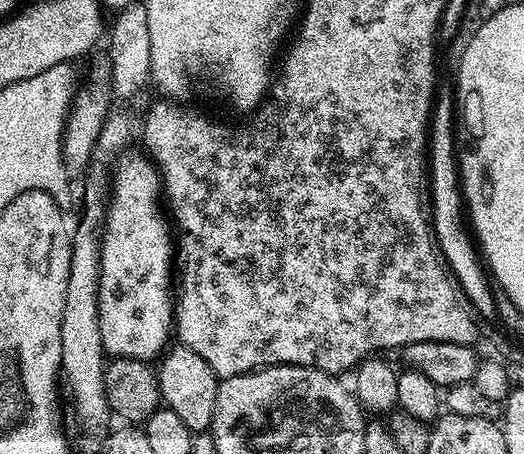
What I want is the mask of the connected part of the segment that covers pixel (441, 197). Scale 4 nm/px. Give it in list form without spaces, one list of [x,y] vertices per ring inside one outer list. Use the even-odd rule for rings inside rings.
[[[453,101],[440,102],[433,111],[432,129],[428,134],[428,202],[432,207],[434,237],[440,253],[446,257],[446,265],[450,267],[450,273],[456,276],[466,298],[474,307],[475,315],[482,320],[493,319],[495,313],[490,291],[491,283],[488,281],[487,271],[480,261],[479,251],[472,241],[471,231],[464,221],[464,199],[460,189],[460,175],[456,161],[456,130],[455,127],[454,130],[450,127],[450,121],[453,118],[455,121],[456,118],[456,106]]]

